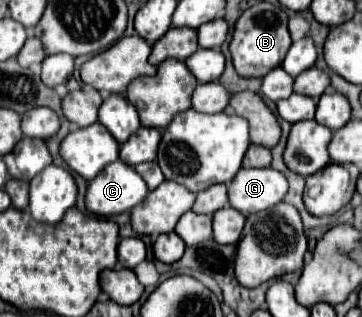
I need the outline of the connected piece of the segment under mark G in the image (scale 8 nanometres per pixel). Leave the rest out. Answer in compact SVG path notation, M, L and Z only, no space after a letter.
M241 168L227 188L229 204L241 214L253 214L283 200L287 178L273 168Z

